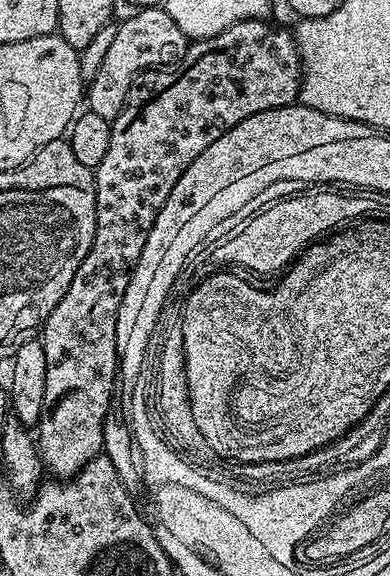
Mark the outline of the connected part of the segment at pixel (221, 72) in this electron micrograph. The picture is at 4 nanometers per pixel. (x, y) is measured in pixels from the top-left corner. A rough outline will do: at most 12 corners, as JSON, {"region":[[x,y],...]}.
{"region":[[244,20],[138,72],[97,229],[39,339],[54,477],[105,446],[121,303],[167,194],[298,103],[292,31]]}

